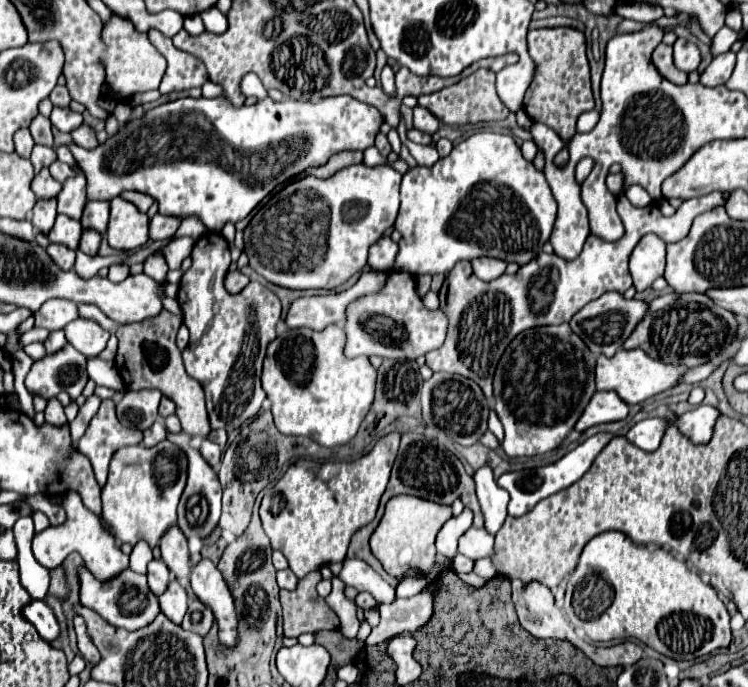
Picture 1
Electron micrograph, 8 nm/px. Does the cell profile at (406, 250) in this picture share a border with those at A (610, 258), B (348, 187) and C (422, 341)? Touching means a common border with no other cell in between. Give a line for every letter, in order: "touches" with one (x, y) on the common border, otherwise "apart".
A: touches (455, 264)
B: touches (399, 199)
C: touches (404, 272)

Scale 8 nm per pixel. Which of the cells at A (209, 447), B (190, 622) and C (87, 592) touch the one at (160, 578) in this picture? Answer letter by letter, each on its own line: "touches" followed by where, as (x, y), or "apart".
A: apart
B: apart
C: touches (148, 586)

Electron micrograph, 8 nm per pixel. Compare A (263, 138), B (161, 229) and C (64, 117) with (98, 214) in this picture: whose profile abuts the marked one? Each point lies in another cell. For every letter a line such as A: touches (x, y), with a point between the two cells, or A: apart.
A: touches (99, 199)
B: apart
C: apart

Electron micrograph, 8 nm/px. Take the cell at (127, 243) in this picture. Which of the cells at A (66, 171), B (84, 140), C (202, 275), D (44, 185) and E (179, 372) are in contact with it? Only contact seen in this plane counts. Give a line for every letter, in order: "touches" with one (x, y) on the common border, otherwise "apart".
A: apart
B: apart
C: apart
D: apart
E: apart

